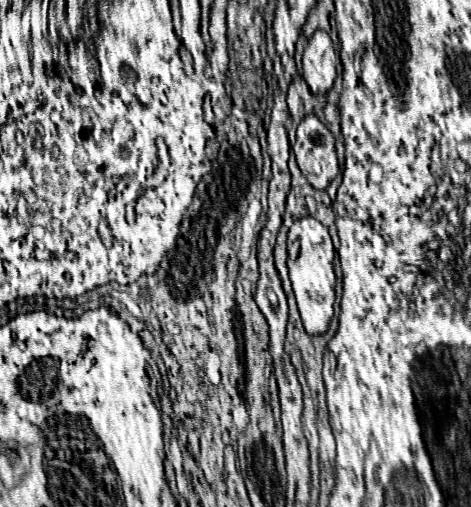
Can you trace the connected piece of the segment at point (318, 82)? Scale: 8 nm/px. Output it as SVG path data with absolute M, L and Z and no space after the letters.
M316 31L304 49L302 77L314 95L326 95L336 77L336 53L326 31Z

